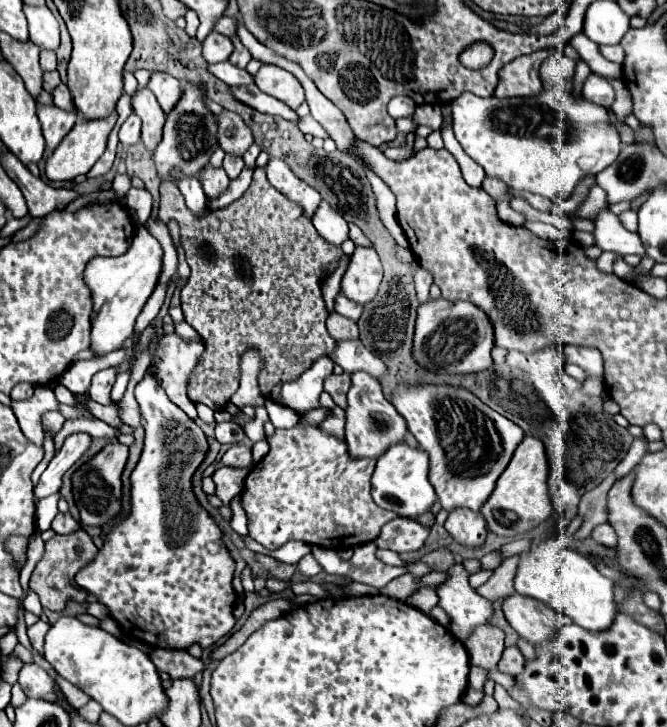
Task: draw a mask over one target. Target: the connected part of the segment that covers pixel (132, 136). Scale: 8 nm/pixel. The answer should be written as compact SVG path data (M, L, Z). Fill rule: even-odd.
M131 114L123 124L121 124L121 130L119 130L119 142L123 146L131 146L131 144L137 144L141 140L141 122L135 114Z

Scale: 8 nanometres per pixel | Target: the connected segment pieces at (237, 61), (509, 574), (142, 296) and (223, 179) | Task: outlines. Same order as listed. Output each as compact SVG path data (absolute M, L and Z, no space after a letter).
M233 38L233 44L235 44L235 52L229 56L229 62L235 64L237 68L245 68L247 62L251 60L251 52L237 38Z
M511 556L507 558L495 572L493 576L476 590L479 590L485 598L489 600L497 600L501 596L509 596L515 592L513 588L513 580L515 580L515 574L517 574L517 566L519 566L519 558L521 556Z
M137 226L131 246L121 256L95 256L85 268L85 284L91 290L93 314L91 314L91 350L95 356L105 356L123 346L133 334L135 320L141 314L145 302L155 290L155 282L161 272L163 248L143 226Z
M207 166L201 172L201 184L207 198L219 198L219 194L223 194L229 188L229 176L225 174L223 168Z

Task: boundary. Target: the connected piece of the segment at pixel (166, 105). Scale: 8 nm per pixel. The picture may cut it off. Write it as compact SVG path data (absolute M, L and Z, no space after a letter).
M151 72L147 88L157 96L157 100L165 112L169 112L181 96L179 80L165 74L165 72Z

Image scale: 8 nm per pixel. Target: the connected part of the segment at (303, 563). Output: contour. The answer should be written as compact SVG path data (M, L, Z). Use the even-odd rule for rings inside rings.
M307 554L307 556L303 556L303 558L299 560L297 570L299 570L301 574L305 574L305 576L313 576L313 574L319 574L319 572L321 572L321 566L319 566L319 562L317 562L311 554Z

